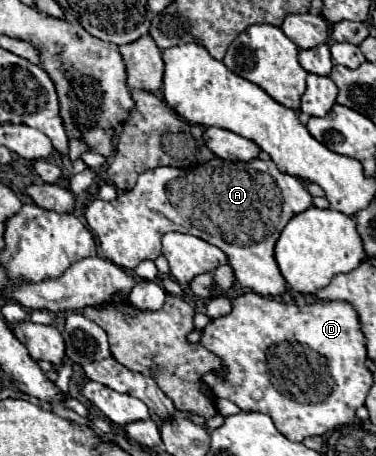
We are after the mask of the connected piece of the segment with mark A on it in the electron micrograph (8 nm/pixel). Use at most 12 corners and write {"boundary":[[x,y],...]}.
{"boundary":[[269,161],[157,167],[85,221],[135,269],[169,231],[219,247],[237,283],[287,291],[273,245],[313,207]]}

